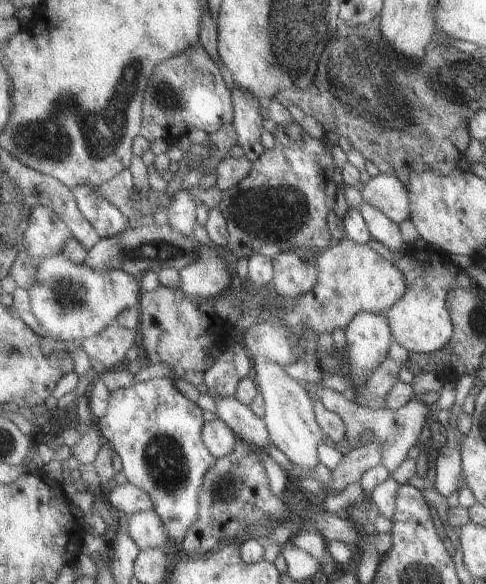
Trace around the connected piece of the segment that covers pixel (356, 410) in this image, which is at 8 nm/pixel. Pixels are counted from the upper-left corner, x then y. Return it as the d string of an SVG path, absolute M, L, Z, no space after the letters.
M324 387L317 393L316 397L318 397L318 401L320 401L324 408L329 410L330 413L338 413L338 415L344 419L346 431L348 431L350 425L360 423L361 426L369 428L376 439L380 439L380 443L382 443L381 465L384 465L389 473L394 473L396 468L400 467L402 461L408 459L408 451L414 448L429 410L428 405L424 405L422 401L416 398L398 410L392 410L386 407L384 407L384 409L372 409L372 407L359 405L354 400L350 401L346 394L342 395L342 393L334 391L334 389L330 387Z

